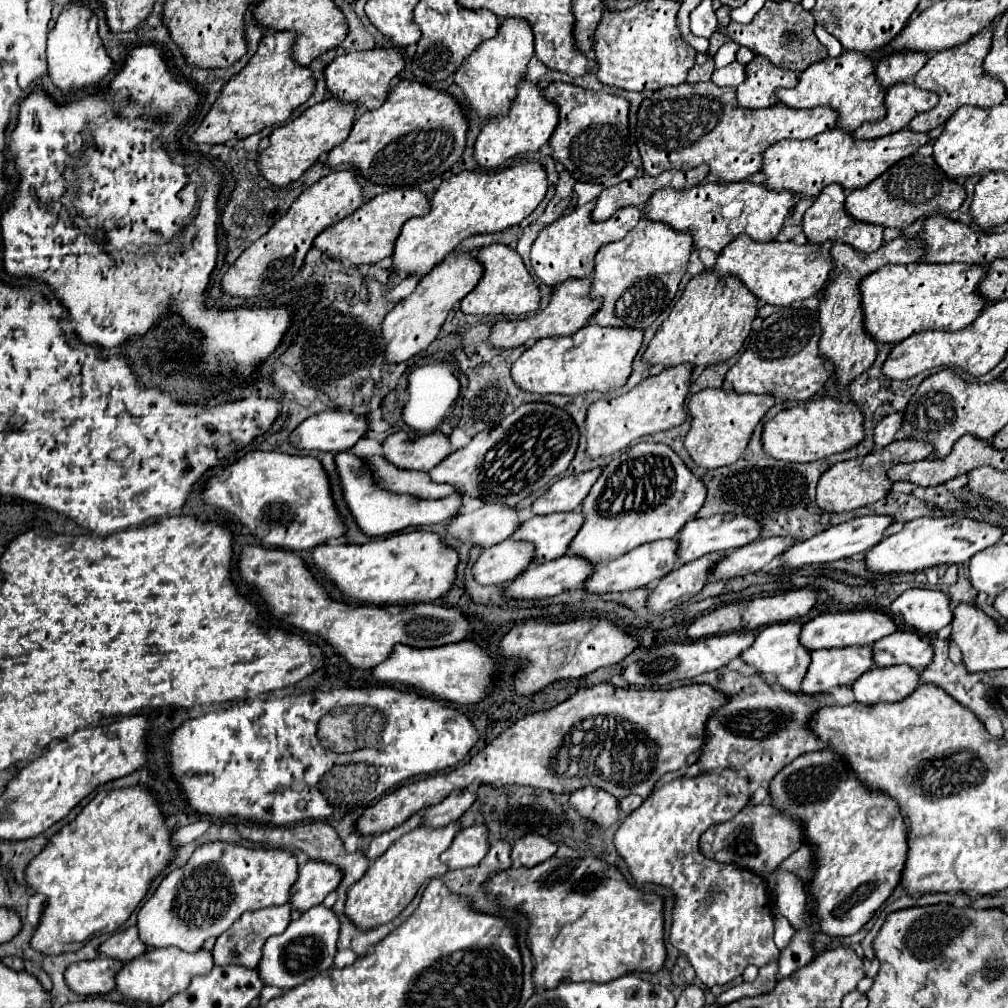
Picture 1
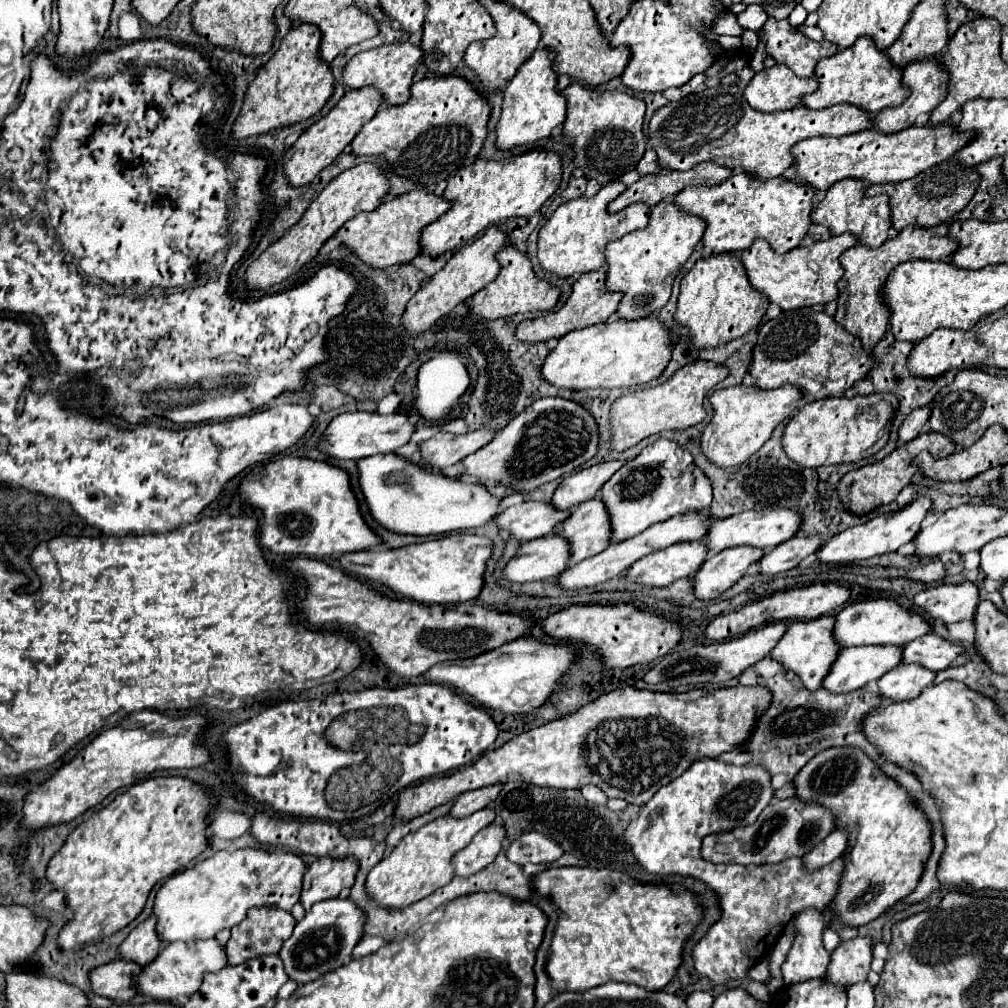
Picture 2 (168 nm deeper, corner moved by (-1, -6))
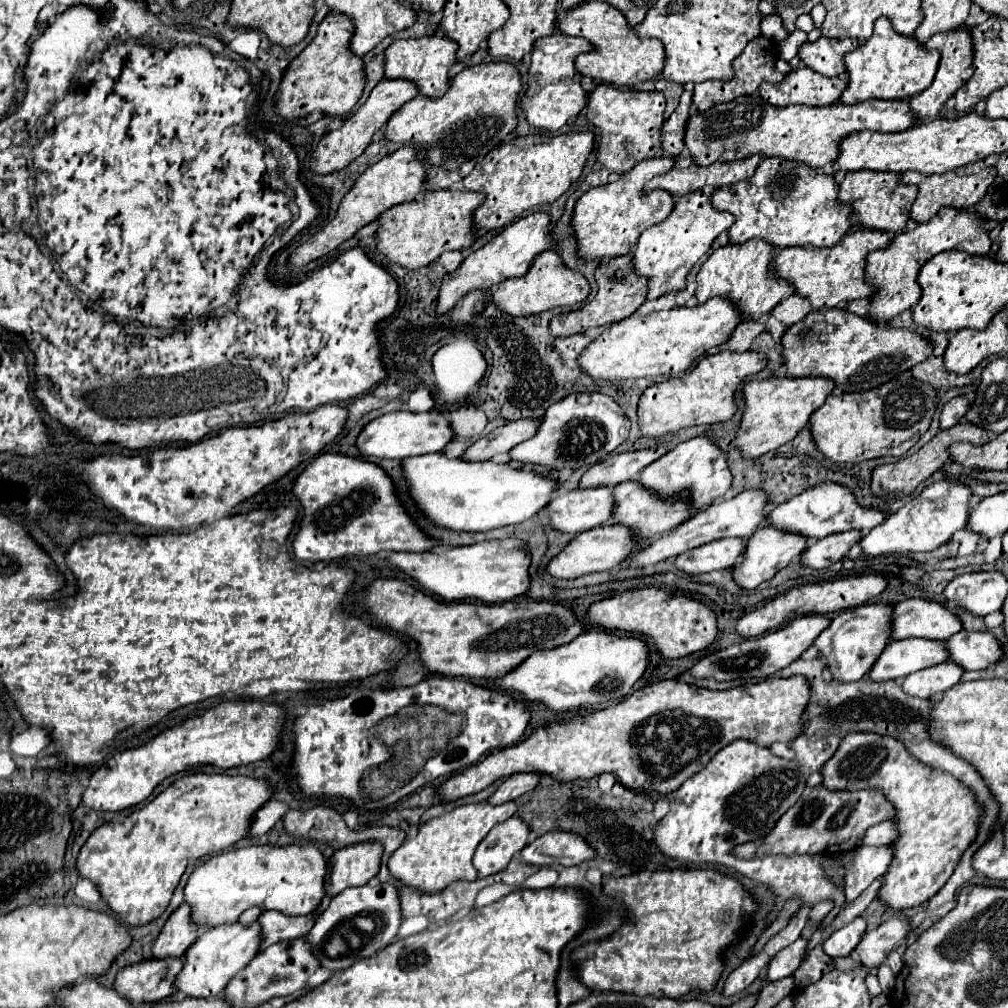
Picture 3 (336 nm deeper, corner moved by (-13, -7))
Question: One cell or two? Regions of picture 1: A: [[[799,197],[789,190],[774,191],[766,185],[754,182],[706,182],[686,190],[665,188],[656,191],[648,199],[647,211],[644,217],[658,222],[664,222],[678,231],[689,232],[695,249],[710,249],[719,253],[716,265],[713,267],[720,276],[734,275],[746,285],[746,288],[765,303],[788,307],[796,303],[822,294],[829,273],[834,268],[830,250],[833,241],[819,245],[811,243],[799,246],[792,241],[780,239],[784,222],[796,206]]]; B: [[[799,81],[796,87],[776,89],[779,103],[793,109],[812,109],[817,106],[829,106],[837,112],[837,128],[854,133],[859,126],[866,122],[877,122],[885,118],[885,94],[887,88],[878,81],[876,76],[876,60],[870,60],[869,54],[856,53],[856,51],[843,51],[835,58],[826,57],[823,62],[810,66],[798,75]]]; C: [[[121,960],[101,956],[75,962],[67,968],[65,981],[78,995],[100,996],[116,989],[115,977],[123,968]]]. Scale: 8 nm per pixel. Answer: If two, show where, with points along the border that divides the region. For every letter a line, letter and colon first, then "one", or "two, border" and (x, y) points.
A: two, border (780, 239), (758, 241), (742, 233), (719, 253)
B: one
C: one

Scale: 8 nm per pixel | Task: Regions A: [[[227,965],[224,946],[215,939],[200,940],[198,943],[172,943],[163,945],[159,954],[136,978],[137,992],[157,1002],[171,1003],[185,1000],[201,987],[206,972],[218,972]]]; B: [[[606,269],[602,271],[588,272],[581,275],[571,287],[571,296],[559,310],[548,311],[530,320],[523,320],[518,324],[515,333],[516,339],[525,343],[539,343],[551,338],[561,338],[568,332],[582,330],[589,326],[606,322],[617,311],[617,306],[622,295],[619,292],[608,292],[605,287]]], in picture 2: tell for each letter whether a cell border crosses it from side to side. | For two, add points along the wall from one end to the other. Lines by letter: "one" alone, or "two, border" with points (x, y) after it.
A: one
B: one

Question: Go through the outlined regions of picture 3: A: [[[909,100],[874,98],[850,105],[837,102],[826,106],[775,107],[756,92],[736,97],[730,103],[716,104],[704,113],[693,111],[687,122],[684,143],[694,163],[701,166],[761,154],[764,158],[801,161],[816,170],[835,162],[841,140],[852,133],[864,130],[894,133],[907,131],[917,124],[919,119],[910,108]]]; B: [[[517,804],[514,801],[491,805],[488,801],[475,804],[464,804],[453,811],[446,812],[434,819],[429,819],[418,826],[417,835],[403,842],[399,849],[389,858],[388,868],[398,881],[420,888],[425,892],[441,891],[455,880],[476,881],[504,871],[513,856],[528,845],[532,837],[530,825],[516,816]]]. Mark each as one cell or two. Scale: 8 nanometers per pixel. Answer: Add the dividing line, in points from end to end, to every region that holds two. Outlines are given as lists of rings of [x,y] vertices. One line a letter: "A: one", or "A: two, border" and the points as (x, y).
A: one
B: two, border (515, 816), (510, 816), (502, 822), (495, 824), (476, 847), (471, 862), (478, 877)

